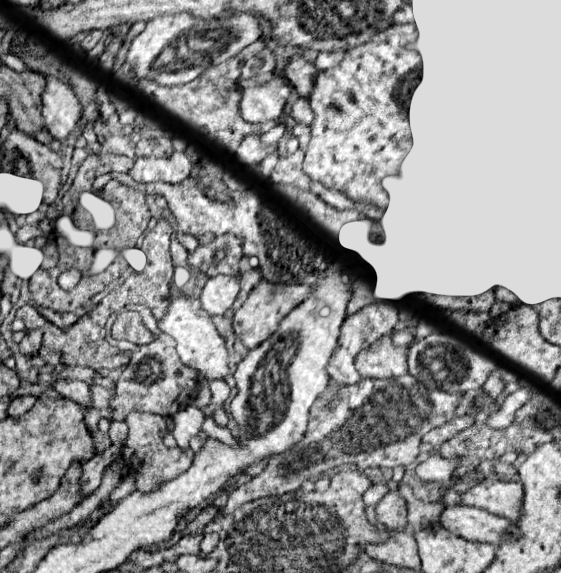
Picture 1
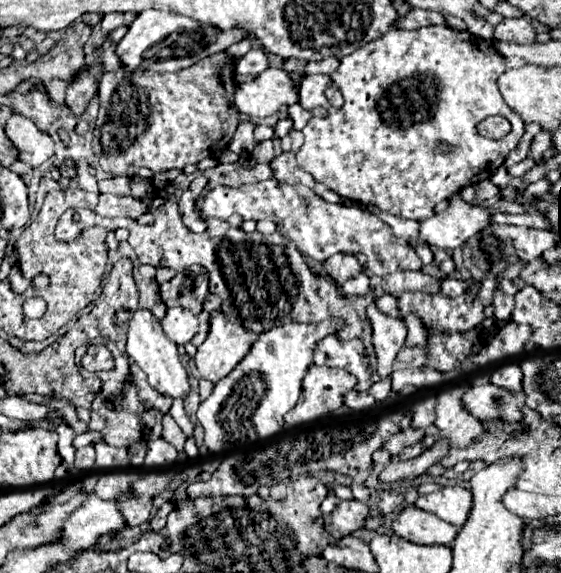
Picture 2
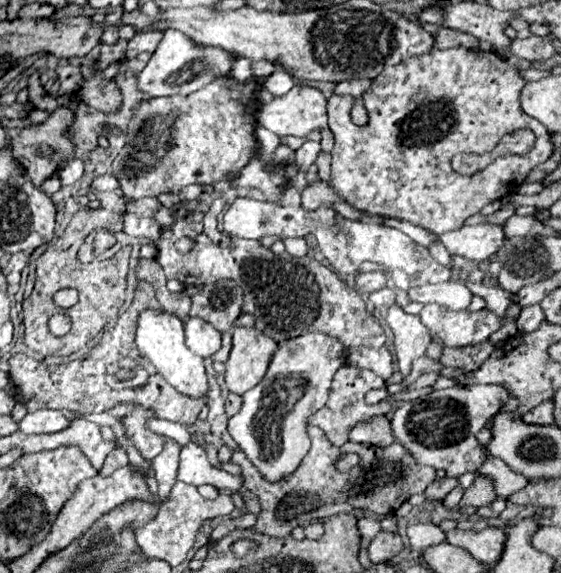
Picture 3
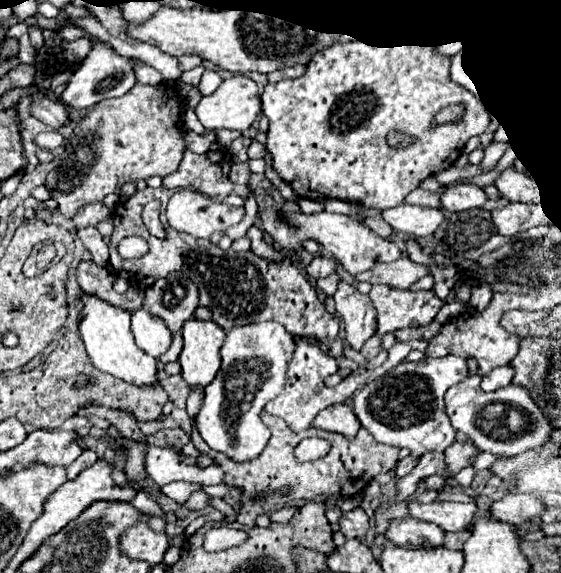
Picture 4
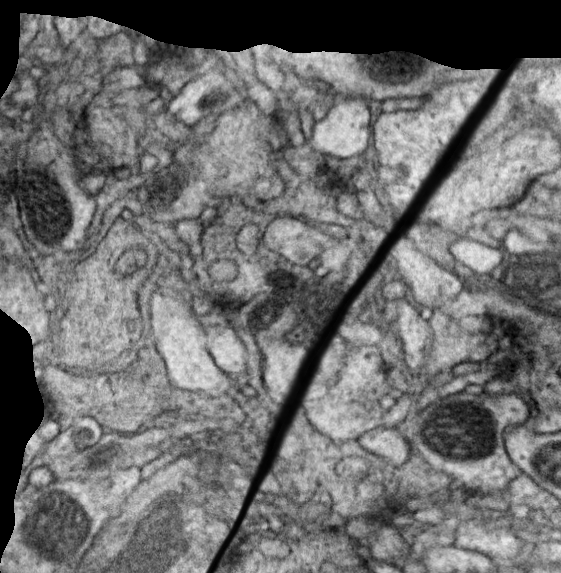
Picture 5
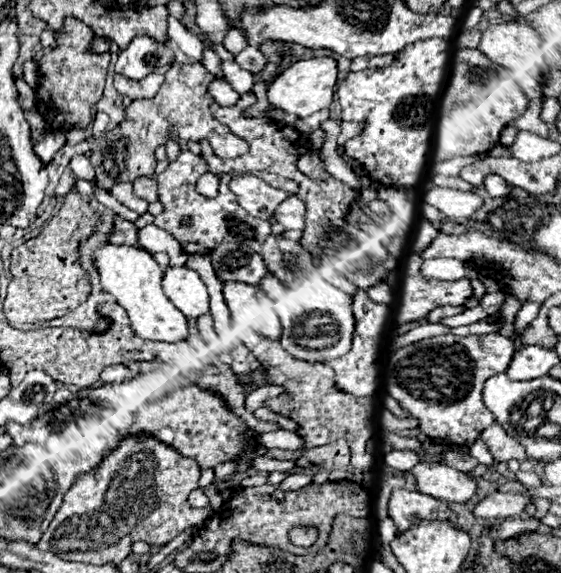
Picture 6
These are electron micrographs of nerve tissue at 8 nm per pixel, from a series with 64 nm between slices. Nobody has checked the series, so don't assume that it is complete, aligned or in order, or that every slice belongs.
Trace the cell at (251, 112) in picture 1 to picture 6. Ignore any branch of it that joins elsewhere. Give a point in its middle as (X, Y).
(305, 90)

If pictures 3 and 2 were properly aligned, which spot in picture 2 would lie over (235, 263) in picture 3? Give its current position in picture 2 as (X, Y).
(207, 244)

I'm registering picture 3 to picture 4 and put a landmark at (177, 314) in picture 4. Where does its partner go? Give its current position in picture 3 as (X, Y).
(226, 315)

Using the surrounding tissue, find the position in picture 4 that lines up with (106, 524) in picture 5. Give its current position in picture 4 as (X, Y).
(35, 526)

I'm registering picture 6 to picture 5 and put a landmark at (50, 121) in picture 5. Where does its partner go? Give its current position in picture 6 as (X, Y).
(2, 81)

